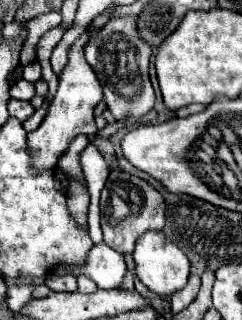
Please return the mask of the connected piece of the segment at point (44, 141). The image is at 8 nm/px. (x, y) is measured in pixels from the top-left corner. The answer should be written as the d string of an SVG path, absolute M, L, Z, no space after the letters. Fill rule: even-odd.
M87 28L70 48L68 52L68 64L58 76L58 92L54 100L48 106L48 112L38 126L36 132L28 134L28 144L34 154L34 166L38 170L52 170L58 162L58 156L68 148L72 138L79 134L94 136L97 133L95 124L94 108L98 102L102 102L102 86L92 70L92 66L84 58L84 46L89 40L89 29Z

